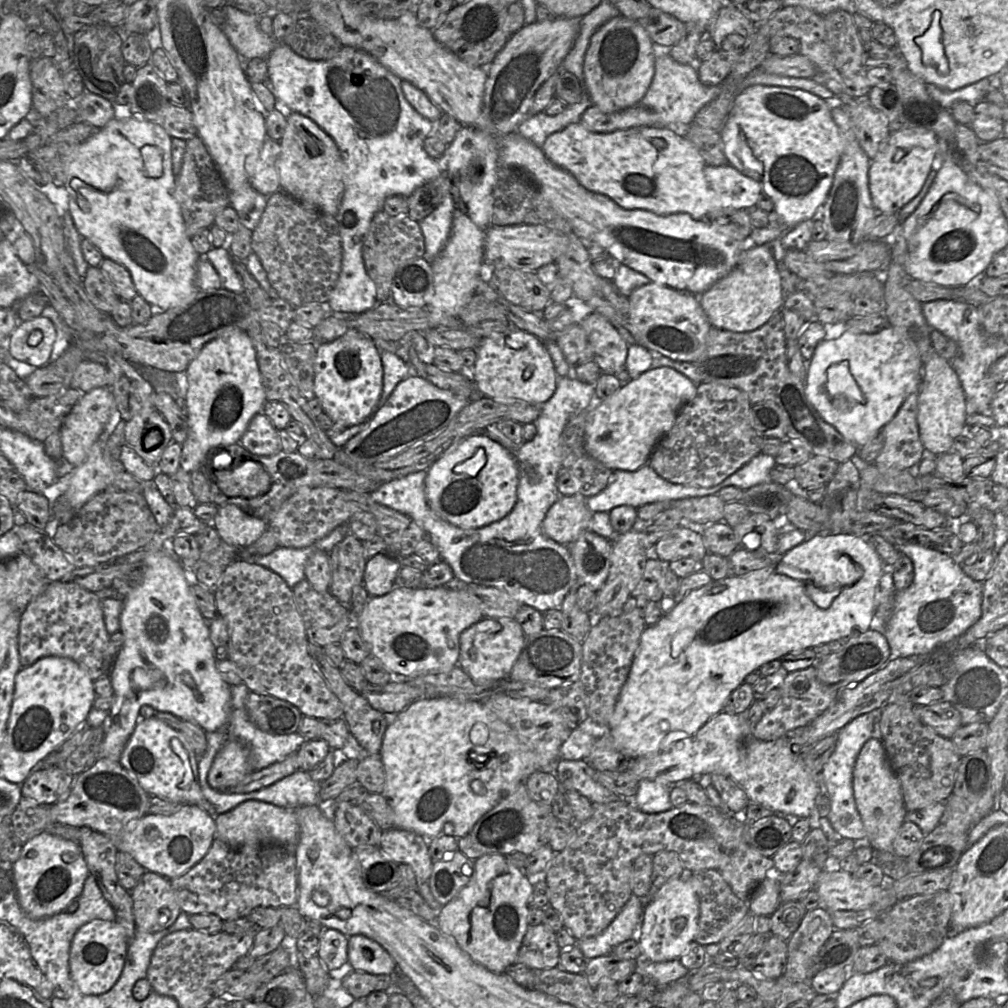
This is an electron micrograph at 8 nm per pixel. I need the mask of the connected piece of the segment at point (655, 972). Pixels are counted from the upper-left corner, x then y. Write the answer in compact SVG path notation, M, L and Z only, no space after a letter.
M642 953L636 959L635 972L642 975L643 979L651 979L659 988L664 988L677 979L688 974L687 970L679 960L664 962L652 962L643 957Z

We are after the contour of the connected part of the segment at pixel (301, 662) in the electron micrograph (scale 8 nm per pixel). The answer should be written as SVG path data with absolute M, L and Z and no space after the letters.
M237 558L224 568L214 596L217 615L225 619L228 627L228 659L240 669L243 683L250 691L285 700L296 706L304 716L318 720L343 718L340 700L330 690L309 653L305 626L295 603L293 589L281 576L250 559Z

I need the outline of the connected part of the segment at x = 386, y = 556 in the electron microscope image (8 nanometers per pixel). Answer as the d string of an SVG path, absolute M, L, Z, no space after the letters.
M384 551L368 559L363 585L370 597L389 593L395 587L395 579L401 568L401 558Z

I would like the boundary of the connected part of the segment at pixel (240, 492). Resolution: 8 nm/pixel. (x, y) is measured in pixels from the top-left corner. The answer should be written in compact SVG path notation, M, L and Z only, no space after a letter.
M236 461L228 465L220 463L215 475L220 490L229 497L253 498L265 494L271 486L269 473L256 461Z

